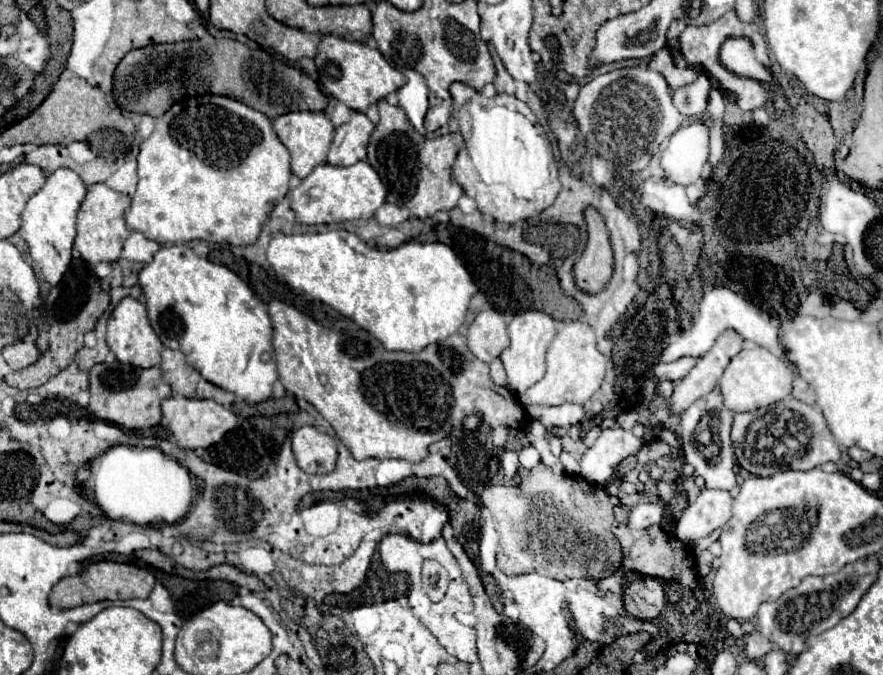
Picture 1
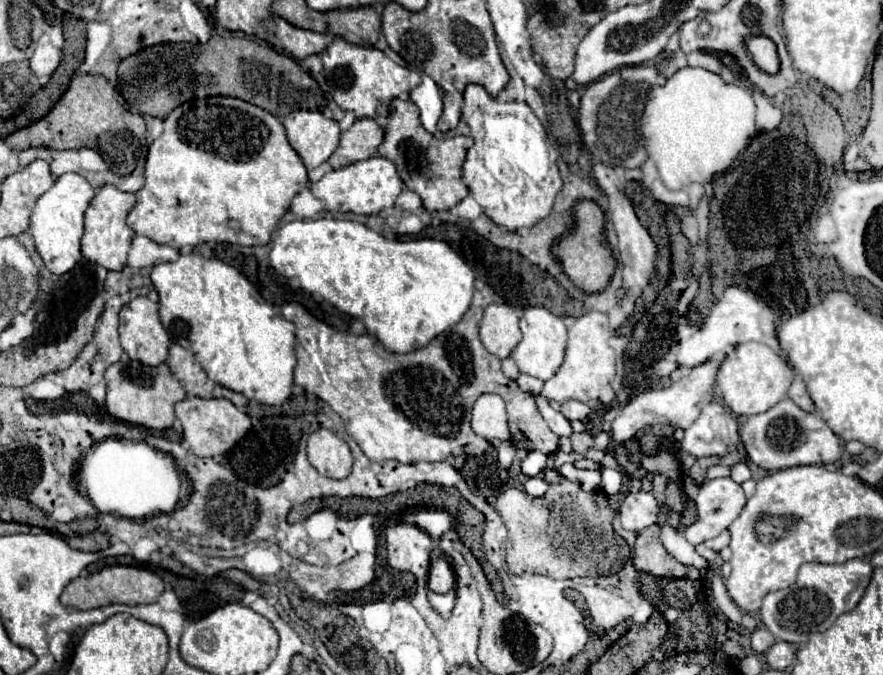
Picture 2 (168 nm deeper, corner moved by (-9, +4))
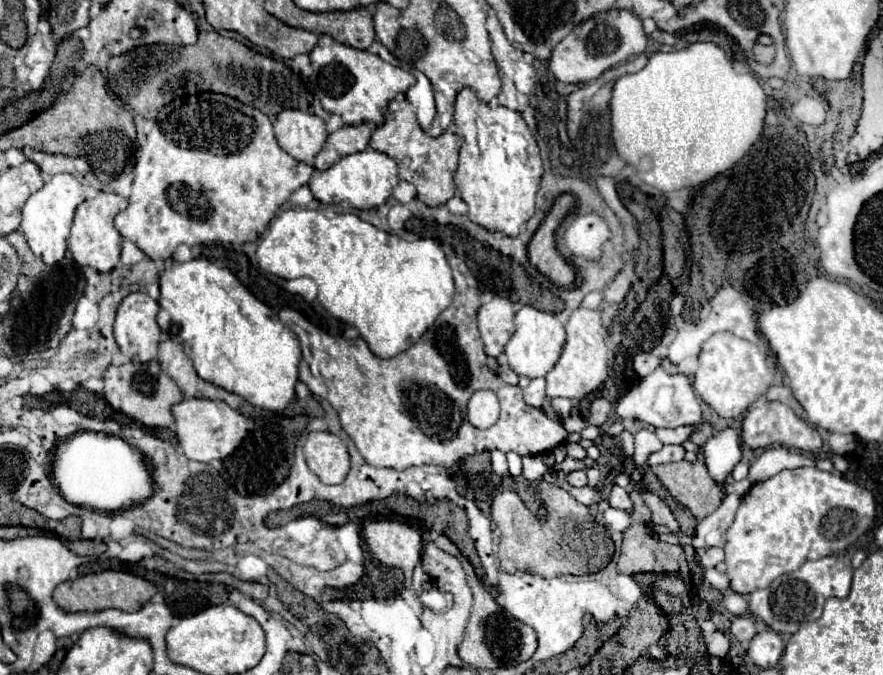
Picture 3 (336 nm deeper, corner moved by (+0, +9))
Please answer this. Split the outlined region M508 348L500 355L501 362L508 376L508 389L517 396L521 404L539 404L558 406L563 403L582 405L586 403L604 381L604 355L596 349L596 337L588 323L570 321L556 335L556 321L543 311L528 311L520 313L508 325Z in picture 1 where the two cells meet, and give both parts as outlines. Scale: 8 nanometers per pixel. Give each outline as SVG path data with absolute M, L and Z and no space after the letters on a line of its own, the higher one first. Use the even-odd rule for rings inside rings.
M528 311L520 313L508 325L508 348L500 355L501 362L508 376L508 389L515 396L523 395L527 389L533 387L545 375L545 355L548 347L556 336L556 321L543 311Z
M570 321L548 347L545 355L546 371L544 377L517 396L521 404L558 406L563 403L582 405L586 403L604 381L604 355L596 349L596 337L588 323Z

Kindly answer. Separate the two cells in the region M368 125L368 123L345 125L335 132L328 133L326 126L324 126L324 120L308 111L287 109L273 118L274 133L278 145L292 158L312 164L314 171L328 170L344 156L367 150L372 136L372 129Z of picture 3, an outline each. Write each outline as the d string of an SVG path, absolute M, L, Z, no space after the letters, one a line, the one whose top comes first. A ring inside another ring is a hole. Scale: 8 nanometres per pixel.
M287 109L273 118L276 140L283 150L300 162L313 164L328 138L324 120L308 111Z
M345 125L329 133L324 147L318 152L312 164L314 171L328 170L344 156L367 150L372 136L372 129L368 125Z

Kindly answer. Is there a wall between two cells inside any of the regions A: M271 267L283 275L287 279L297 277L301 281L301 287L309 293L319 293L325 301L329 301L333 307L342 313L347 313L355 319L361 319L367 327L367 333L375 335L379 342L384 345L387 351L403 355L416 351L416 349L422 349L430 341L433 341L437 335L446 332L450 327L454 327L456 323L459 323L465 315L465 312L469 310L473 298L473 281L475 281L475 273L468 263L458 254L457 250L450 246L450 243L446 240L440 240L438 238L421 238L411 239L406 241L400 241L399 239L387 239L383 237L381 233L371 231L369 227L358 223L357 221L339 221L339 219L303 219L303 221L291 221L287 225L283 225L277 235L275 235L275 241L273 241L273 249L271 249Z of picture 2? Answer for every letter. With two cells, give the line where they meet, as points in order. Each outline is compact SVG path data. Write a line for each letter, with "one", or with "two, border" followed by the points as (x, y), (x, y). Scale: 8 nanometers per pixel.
A: one

